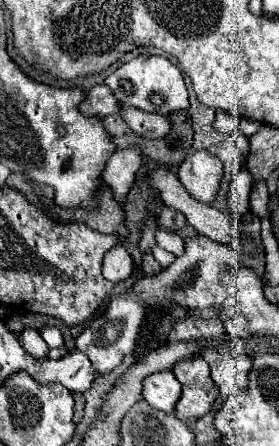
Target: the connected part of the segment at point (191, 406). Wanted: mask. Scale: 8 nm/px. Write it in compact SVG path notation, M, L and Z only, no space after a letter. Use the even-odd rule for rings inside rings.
M202 355L178 361L172 369L182 381L182 395L174 407L174 415L182 421L196 421L212 411L218 387L210 377L210 365ZM186 373L186 377L182 377Z

